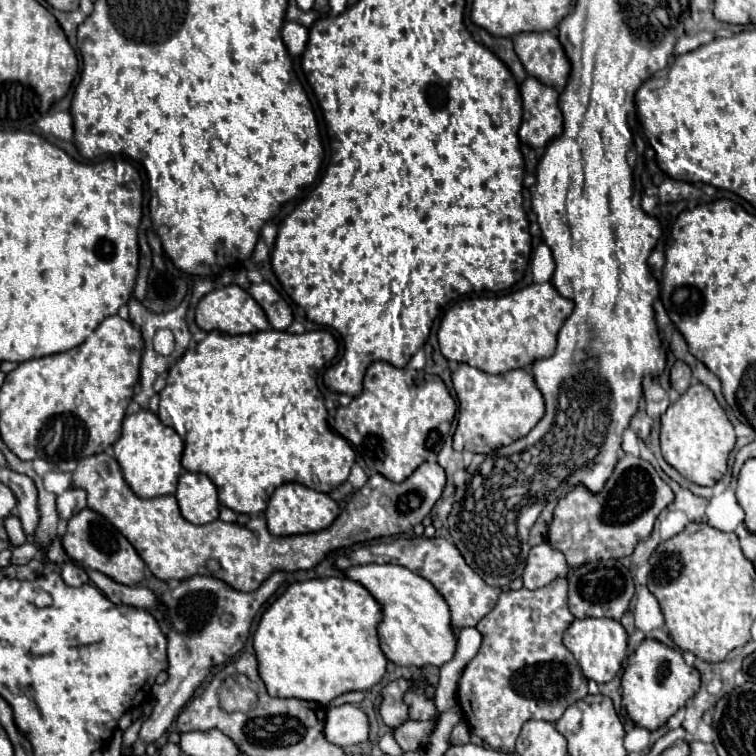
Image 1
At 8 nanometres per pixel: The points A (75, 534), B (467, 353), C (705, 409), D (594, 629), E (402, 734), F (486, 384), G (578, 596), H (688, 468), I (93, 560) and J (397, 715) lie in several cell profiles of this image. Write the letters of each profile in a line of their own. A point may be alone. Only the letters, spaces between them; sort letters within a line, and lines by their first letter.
A I
B
C H
D
E
F
G
J

